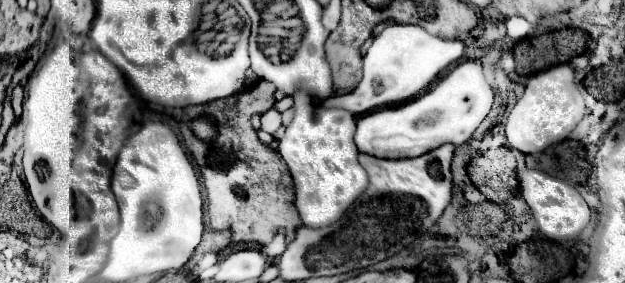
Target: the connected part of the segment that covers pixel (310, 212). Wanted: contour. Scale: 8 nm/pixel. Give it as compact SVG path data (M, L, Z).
M296 107L292 123L280 137L280 155L286 161L296 189L296 209L302 225L328 227L366 191L368 173L358 161L354 143L356 117L341 108Z

